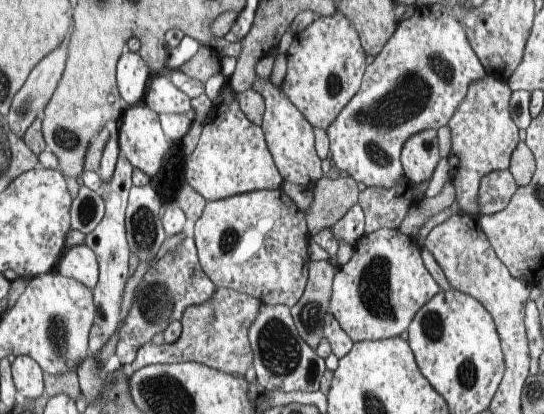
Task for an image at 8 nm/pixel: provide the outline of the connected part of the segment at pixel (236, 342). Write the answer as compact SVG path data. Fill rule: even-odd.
M216 288L215 294L203 304L190 306L183 312L182 333L173 343L148 343L131 363L131 372L145 368L145 364L181 364L197 361L209 365L209 368L229 374L245 376L255 362L249 331L253 323L260 318L262 308L260 300L249 294L237 292L231 288Z

